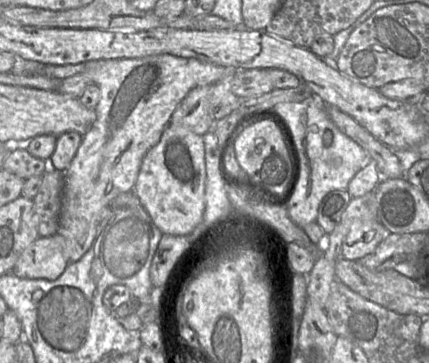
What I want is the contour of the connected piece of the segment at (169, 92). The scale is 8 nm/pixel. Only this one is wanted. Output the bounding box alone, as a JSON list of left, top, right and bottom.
[41,54,234,262]

